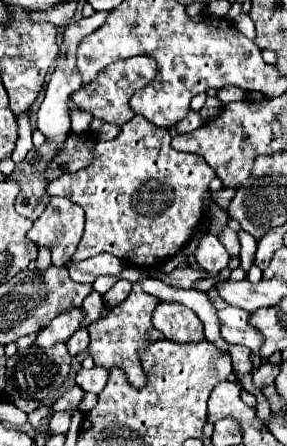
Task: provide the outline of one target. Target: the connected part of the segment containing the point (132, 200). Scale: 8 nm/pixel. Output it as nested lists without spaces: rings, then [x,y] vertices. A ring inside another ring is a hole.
[[[136,114],[114,140],[98,142],[98,158],[92,166],[48,182],[48,196],[64,196],[86,210],[84,236],[72,262],[110,252],[126,266],[156,268],[186,246],[192,228],[204,216],[202,194],[214,172],[204,158],[174,150],[171,140],[169,130],[156,128]]]

